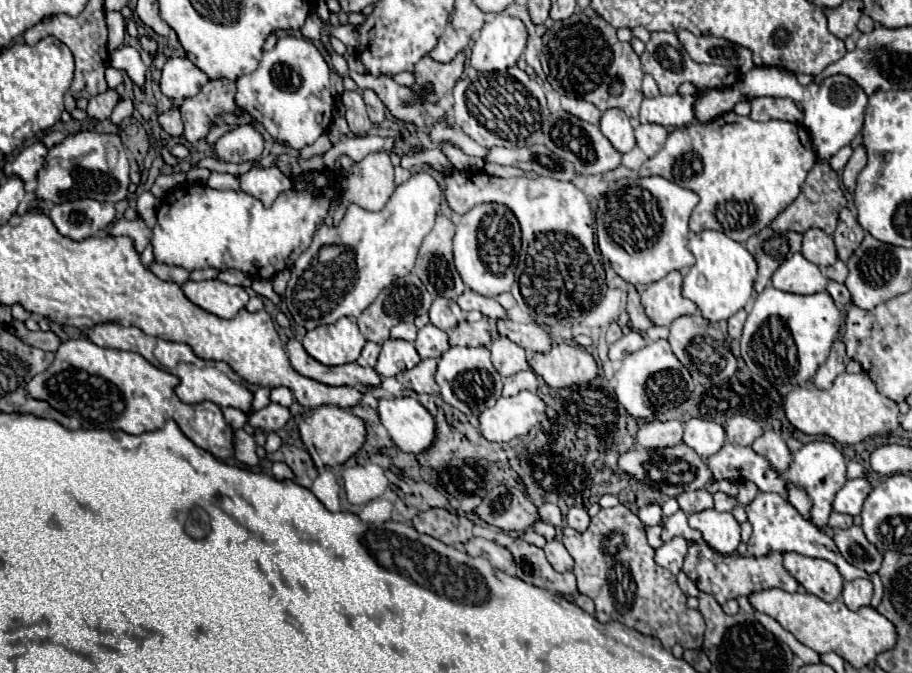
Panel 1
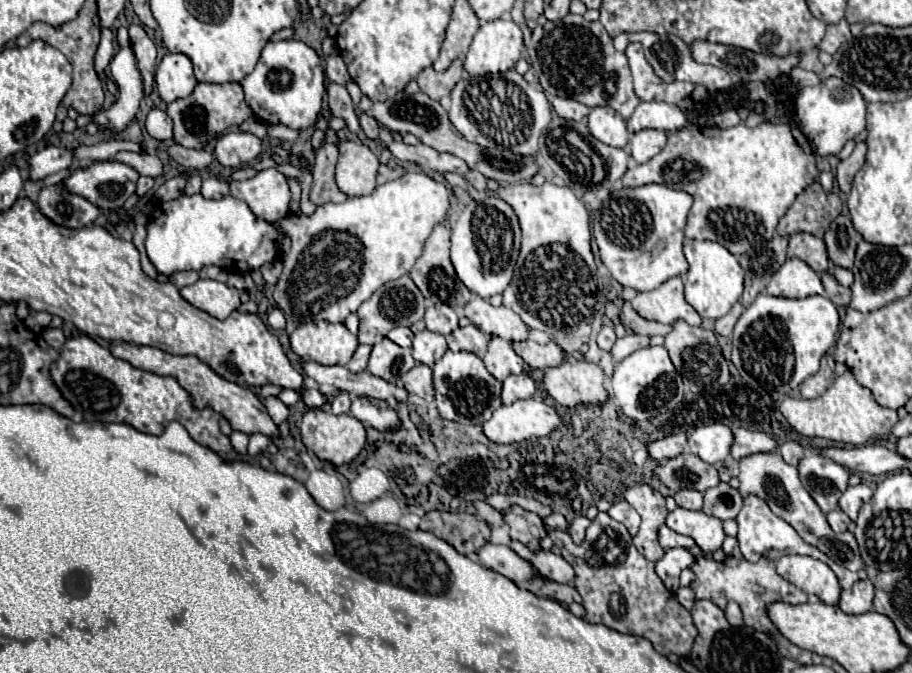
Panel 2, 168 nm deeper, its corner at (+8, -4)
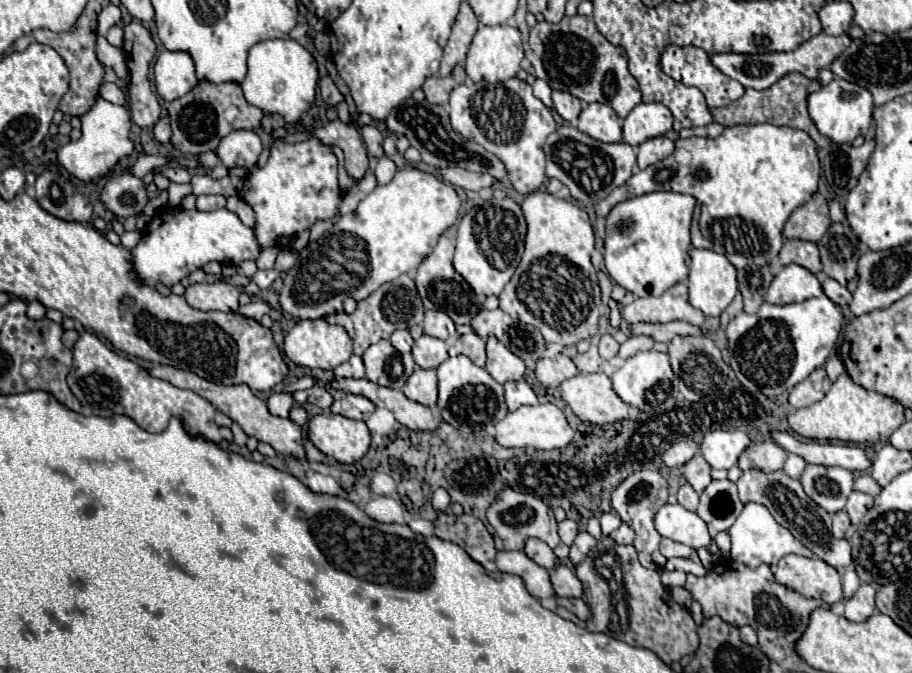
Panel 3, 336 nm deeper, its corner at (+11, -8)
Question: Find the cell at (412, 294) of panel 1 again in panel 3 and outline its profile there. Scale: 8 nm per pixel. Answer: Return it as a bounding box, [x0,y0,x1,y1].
[325,274,423,356]

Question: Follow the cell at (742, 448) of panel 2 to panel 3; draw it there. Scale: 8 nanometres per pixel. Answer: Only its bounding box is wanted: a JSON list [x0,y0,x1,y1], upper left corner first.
[739,440,787,472]

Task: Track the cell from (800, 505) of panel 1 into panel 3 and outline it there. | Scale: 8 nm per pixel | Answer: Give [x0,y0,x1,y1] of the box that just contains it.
[737,470,851,570]

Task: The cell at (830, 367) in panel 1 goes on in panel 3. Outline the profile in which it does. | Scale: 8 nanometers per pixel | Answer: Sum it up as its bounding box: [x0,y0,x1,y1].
[789,370,829,408]

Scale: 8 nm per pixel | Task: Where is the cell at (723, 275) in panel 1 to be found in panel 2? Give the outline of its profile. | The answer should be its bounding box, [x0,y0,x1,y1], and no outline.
[684,240,744,320]

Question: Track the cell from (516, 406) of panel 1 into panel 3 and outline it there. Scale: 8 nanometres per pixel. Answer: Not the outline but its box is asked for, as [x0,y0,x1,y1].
[495,404,573,450]

